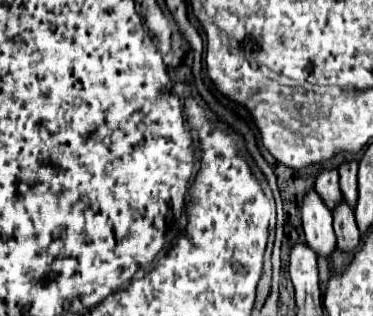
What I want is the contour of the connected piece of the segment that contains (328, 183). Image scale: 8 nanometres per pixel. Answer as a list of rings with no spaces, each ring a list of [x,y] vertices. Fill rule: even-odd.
[[[332,167],[322,169],[316,177],[314,189],[324,197],[324,201],[328,201],[330,205],[336,205],[336,201],[340,201],[342,197],[340,187],[338,187],[338,171]]]

